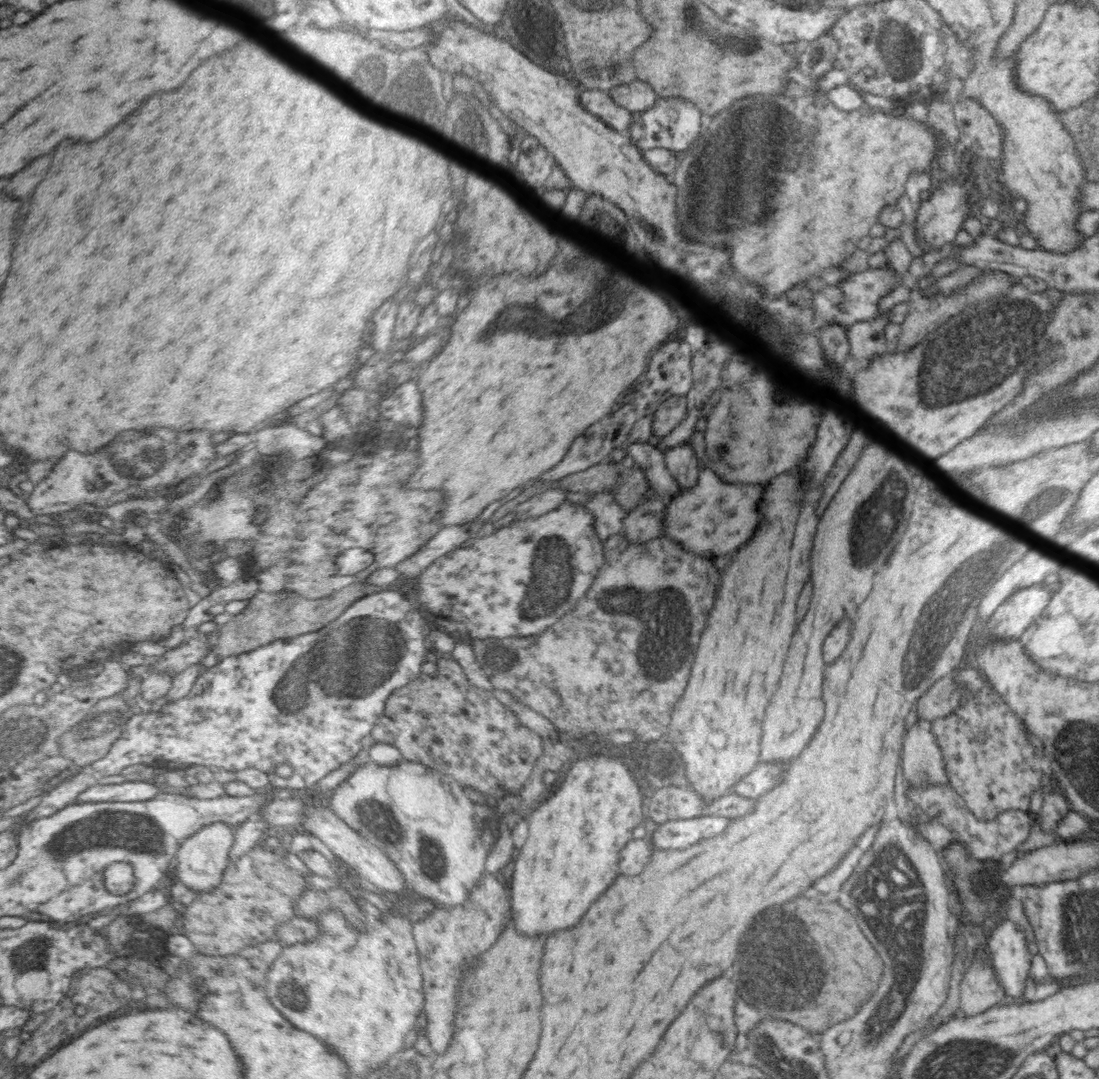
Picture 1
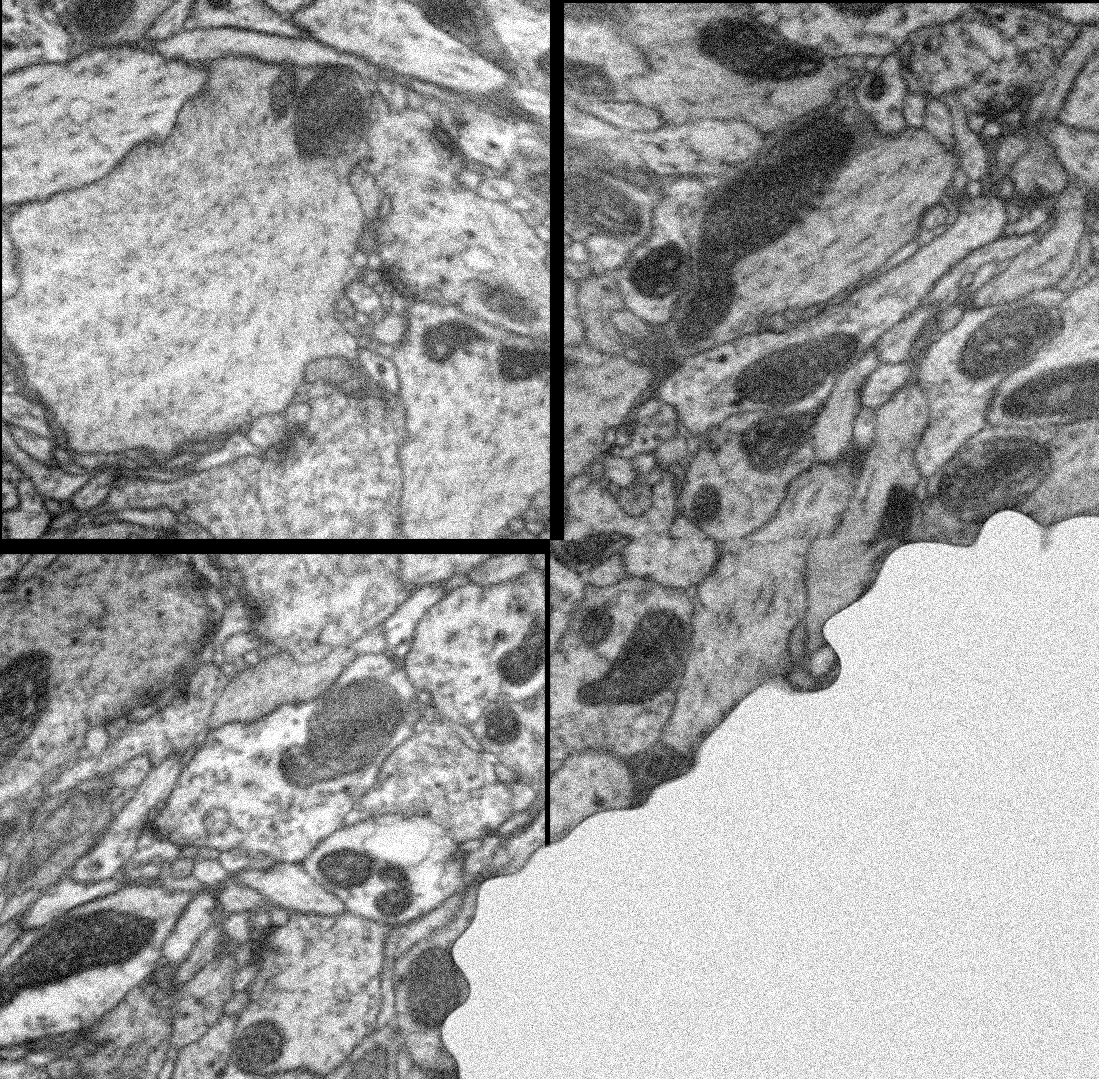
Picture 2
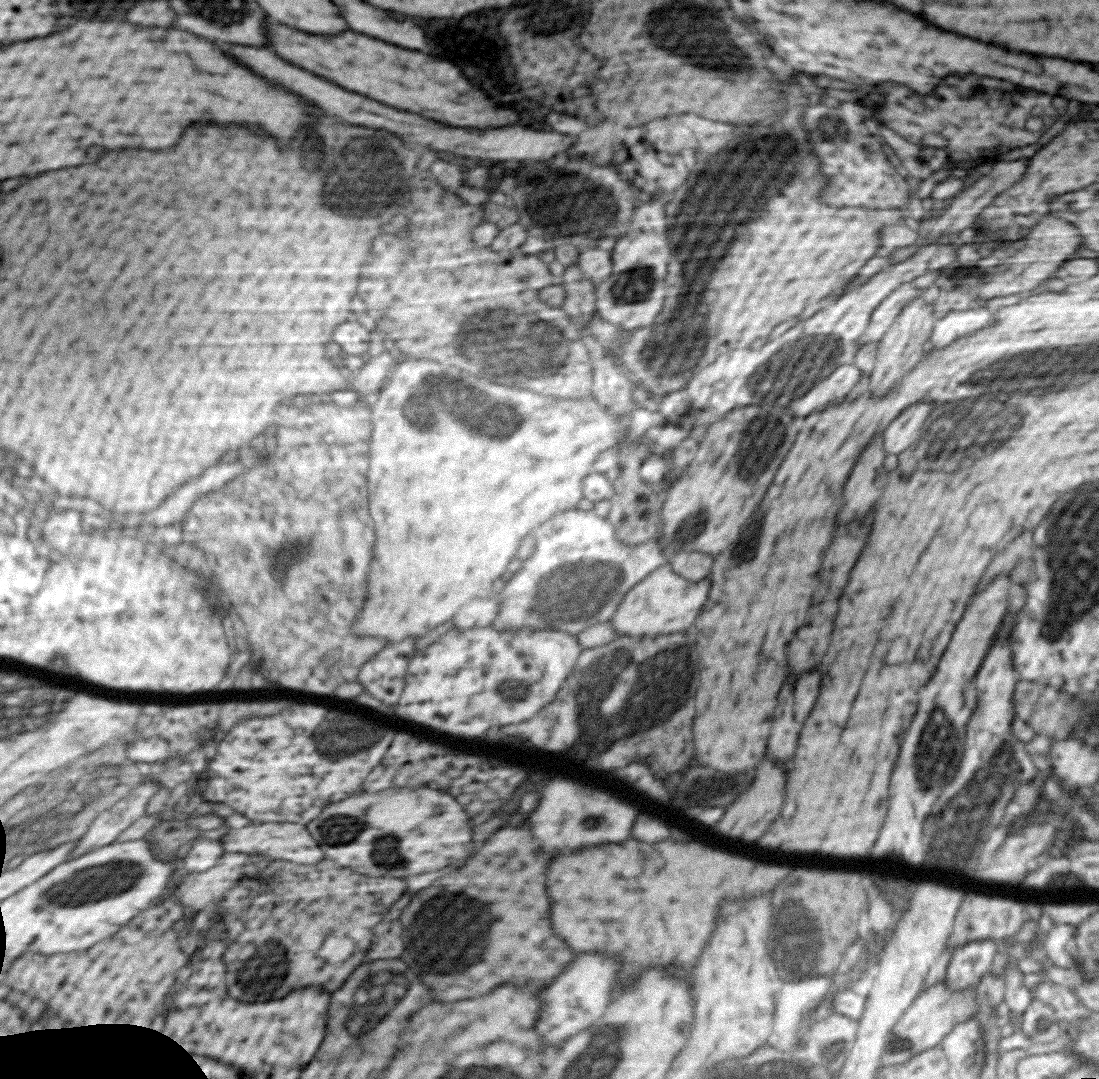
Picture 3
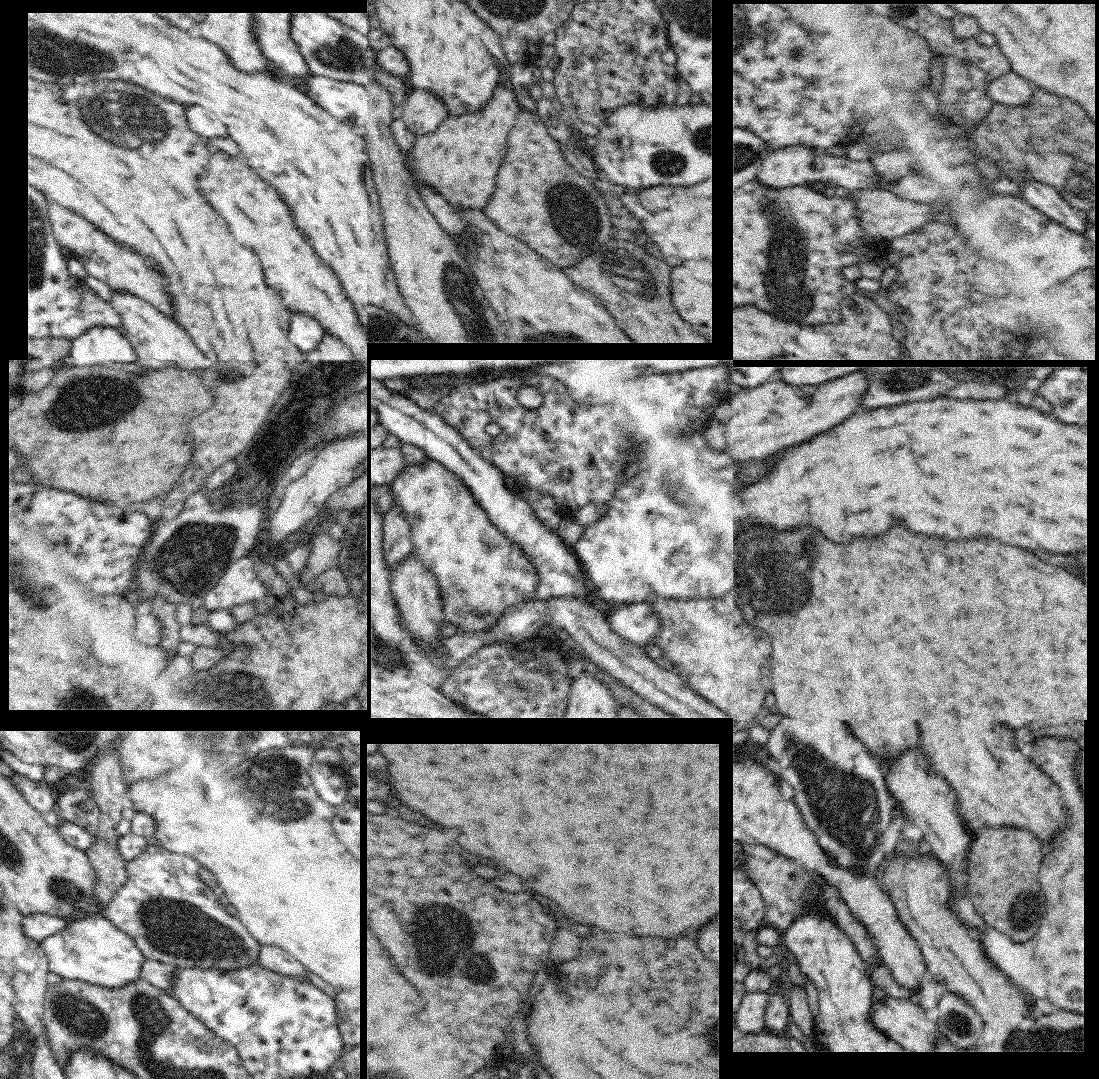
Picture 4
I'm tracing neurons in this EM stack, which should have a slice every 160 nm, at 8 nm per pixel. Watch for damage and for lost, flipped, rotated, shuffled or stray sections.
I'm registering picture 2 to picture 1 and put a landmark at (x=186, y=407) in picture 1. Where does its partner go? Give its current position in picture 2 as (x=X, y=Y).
(x=230, y=378)

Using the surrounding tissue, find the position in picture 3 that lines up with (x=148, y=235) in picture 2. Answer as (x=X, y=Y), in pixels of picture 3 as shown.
(x=131, y=227)

